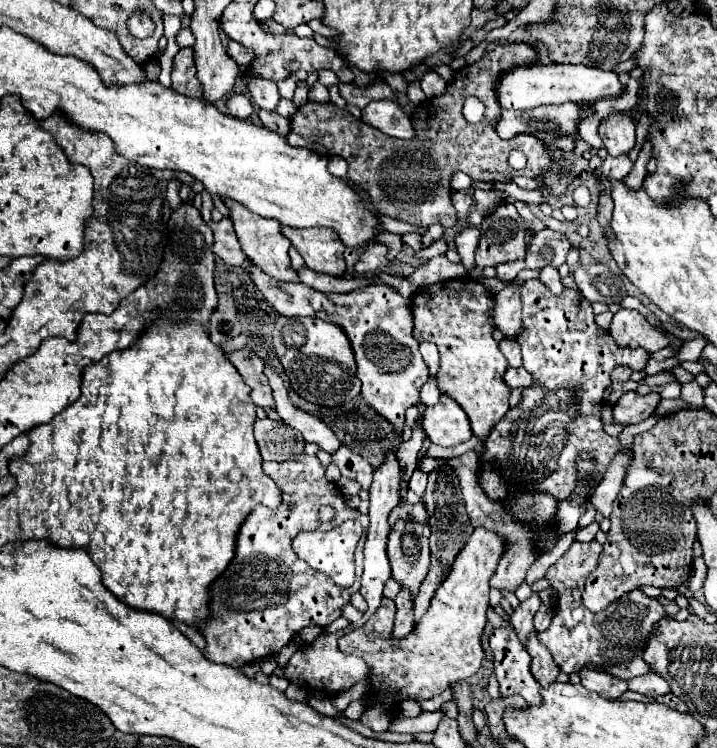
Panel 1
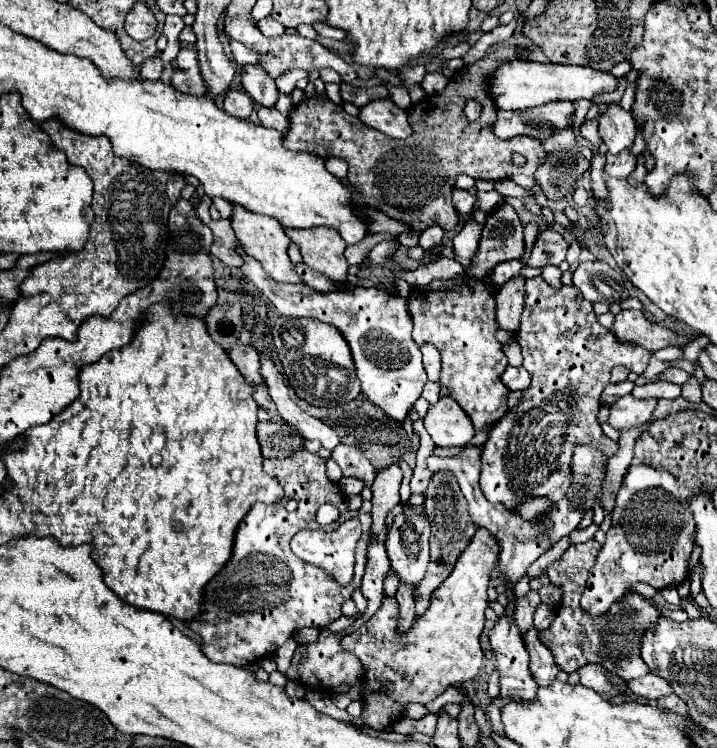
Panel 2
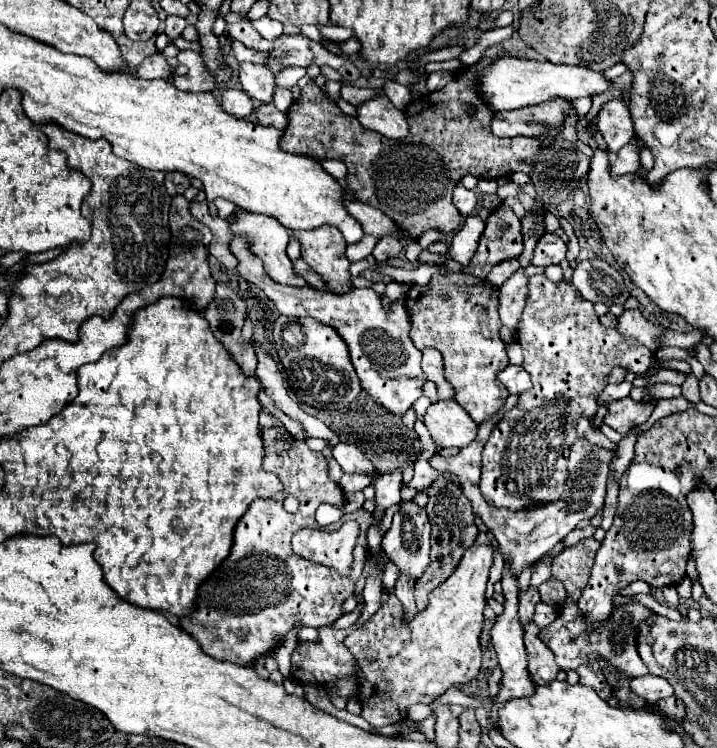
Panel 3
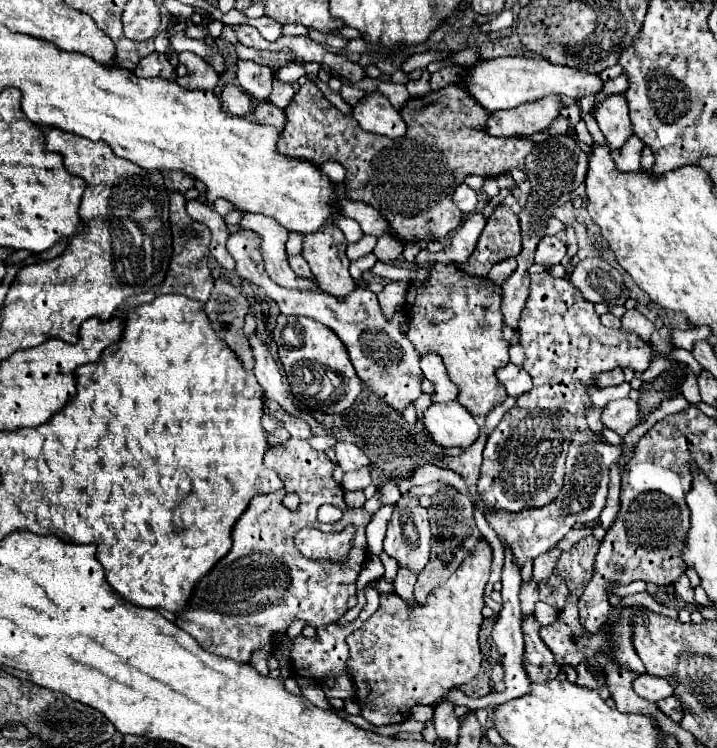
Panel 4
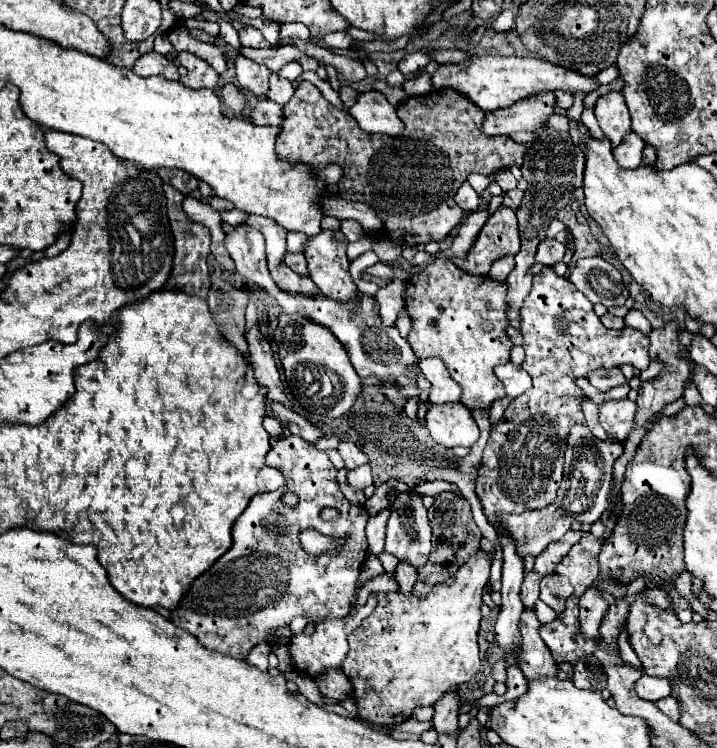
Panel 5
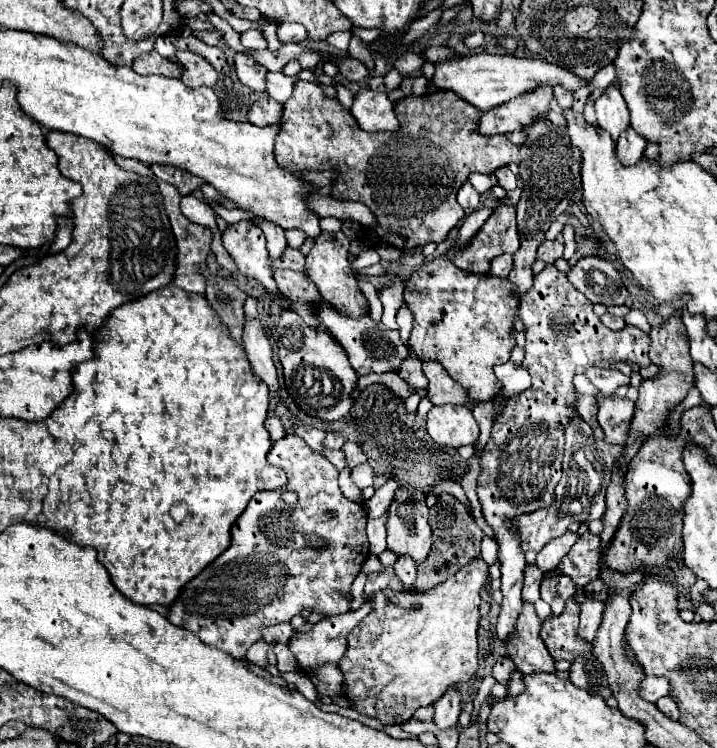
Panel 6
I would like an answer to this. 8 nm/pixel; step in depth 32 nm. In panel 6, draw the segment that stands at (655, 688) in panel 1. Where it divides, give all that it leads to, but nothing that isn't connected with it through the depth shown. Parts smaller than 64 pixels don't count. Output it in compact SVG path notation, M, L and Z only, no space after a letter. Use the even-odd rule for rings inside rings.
M646 676L640 684L640 696L648 702L656 702L662 696L668 696L670 686L666 678L656 678L656 676Z

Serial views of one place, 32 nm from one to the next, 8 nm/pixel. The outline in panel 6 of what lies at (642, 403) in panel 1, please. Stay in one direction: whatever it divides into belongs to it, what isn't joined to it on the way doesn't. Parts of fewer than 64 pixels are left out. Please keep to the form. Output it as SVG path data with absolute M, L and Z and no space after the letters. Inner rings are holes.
M598 396L600 402L600 426L604 430L604 440L608 444L624 444L624 436L628 436L628 424L632 420L634 412L634 402L628 398L618 398L618 396Z

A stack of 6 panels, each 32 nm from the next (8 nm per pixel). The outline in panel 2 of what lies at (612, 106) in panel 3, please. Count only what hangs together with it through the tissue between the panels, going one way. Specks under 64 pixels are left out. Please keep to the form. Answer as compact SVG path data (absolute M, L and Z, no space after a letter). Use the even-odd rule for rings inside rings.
M612 102L606 106L604 114L598 118L598 132L604 144L608 146L608 152L616 154L634 144L636 122L632 120L632 114L628 110Z

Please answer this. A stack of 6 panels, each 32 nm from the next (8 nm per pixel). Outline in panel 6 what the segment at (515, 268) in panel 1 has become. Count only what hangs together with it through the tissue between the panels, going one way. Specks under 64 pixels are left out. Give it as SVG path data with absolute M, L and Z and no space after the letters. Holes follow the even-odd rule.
M500 254L490 262L490 272L494 276L508 276L512 270L512 256L510 254Z

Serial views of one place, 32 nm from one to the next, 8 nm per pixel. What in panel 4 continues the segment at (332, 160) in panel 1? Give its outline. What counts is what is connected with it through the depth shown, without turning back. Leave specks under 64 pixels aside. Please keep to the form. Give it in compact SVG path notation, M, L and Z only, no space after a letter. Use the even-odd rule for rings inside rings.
M328 161L328 164L324 164L324 166L320 168L320 172L322 172L324 176L328 176L328 180L330 180L334 186L340 186L346 174L345 168L340 163L334 161Z

